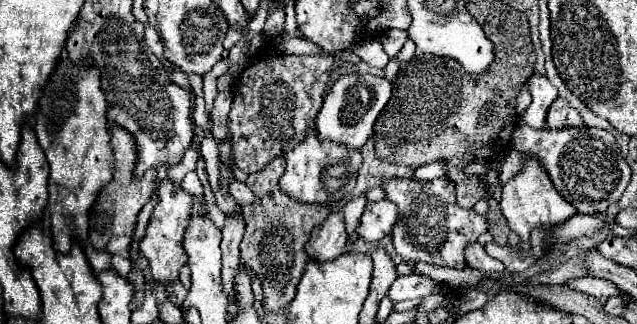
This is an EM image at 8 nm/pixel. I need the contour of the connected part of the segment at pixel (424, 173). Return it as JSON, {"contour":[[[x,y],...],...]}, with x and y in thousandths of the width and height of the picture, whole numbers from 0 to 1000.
{"contour":[[[692,497],[664,509],[664,515],[651,522],[645,540],[645,552],[651,552],[651,559],[680,559],[686,546],[699,546],[699,509]]]}

